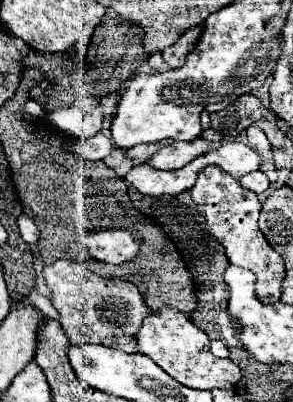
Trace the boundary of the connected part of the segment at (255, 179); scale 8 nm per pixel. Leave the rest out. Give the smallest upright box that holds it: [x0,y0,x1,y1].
[239,171,269,193]

